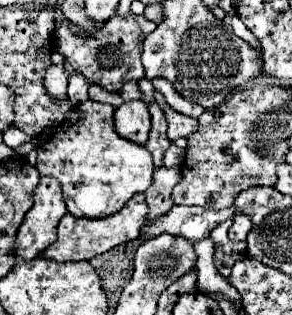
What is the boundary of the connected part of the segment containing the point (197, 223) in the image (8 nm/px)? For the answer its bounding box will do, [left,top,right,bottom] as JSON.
[141,206,237,244]

